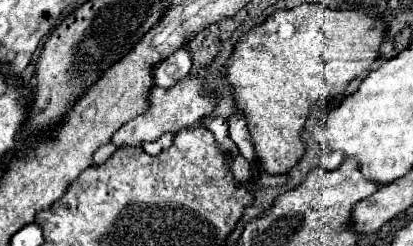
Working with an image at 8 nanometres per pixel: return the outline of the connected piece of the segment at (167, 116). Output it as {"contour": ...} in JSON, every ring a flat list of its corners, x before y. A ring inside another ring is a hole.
{"contour":[[186,76,180,84,176,84,170,90,164,88,150,88,150,96,148,96,148,108,144,114,136,116,134,120,130,120,128,124,124,124,114,136,112,136,112,144,116,148,128,148,128,146,142,146,144,142,154,142,158,140,162,134,166,132,174,132,178,126,192,126,196,120,200,120,202,116,208,116,208,112,214,110,214,98,212,94,206,90,206,94,202,96,202,80,200,78,190,78]]}

